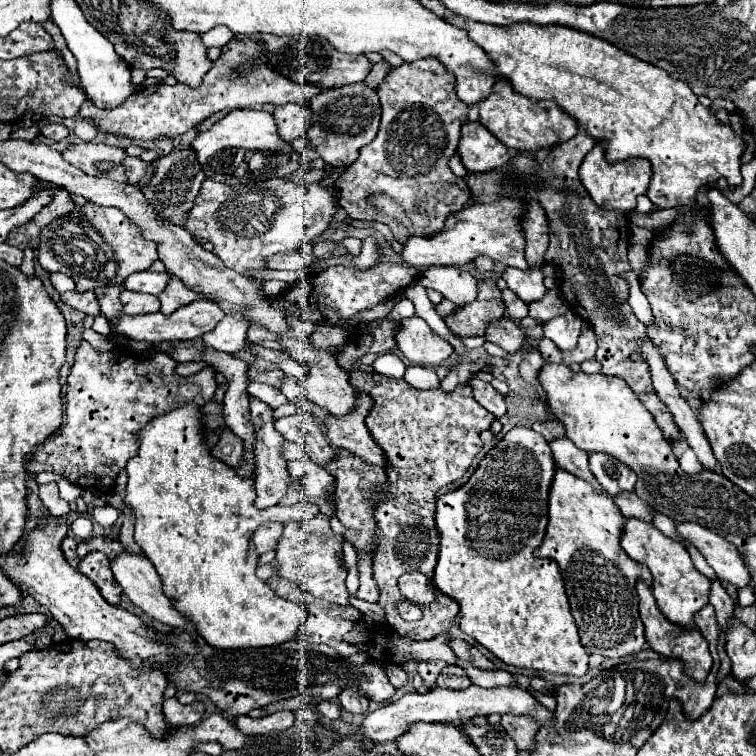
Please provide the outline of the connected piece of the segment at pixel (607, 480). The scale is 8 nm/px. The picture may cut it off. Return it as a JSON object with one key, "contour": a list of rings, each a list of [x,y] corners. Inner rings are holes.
{"contour":[[[592,452],[588,456],[588,462],[592,474],[608,494],[616,496],[618,492],[634,490],[636,474],[626,464],[620,464],[618,460],[612,460],[612,456],[604,456],[602,452]]]}

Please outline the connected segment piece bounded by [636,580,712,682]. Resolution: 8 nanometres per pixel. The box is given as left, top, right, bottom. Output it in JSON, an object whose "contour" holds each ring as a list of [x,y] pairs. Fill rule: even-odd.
{"contour":[[[642,580],[638,582],[636,590],[638,590],[638,596],[640,596],[640,618],[642,618],[644,628],[646,628],[644,632],[646,632],[648,646],[654,652],[658,652],[658,654],[662,654],[666,658],[680,660],[684,664],[684,672],[688,674],[688,678],[694,678],[696,682],[704,682],[706,676],[708,676],[708,672],[710,672],[710,668],[712,668],[712,656],[710,656],[708,642],[704,640],[704,636],[696,628],[694,630],[684,630],[684,628],[678,628],[676,624],[670,624],[662,616],[662,612],[658,610],[656,600],[652,596],[652,590]]]}

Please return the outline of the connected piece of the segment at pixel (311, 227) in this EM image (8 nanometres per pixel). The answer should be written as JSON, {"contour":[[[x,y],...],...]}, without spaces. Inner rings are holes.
{"contour":[[[270,178],[264,182],[256,182],[252,186],[228,186],[214,180],[204,180],[202,188],[196,196],[196,202],[188,214],[186,230],[192,234],[198,234],[214,244],[214,254],[226,264],[226,268],[232,268],[240,274],[246,274],[246,270],[254,268],[266,268],[264,258],[276,252],[292,252],[298,250],[304,240],[316,238],[324,234],[324,230],[330,226],[330,220],[336,212],[336,194],[332,188],[324,188],[322,182],[310,184],[310,186],[296,186],[290,180],[282,178]]]}

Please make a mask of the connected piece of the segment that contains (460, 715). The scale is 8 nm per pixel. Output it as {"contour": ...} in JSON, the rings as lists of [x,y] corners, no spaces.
{"contour":[[[468,686],[466,690],[444,690],[444,688],[432,688],[426,694],[404,694],[400,700],[384,704],[376,708],[374,712],[368,712],[360,732],[366,740],[380,744],[386,740],[396,740],[402,736],[412,722],[446,722],[446,724],[464,724],[474,716],[482,714],[528,714],[534,720],[538,720],[542,726],[554,724],[554,714],[546,710],[536,698],[530,696],[530,692],[520,690],[518,686],[502,686],[502,688],[480,688],[480,686]]]}

